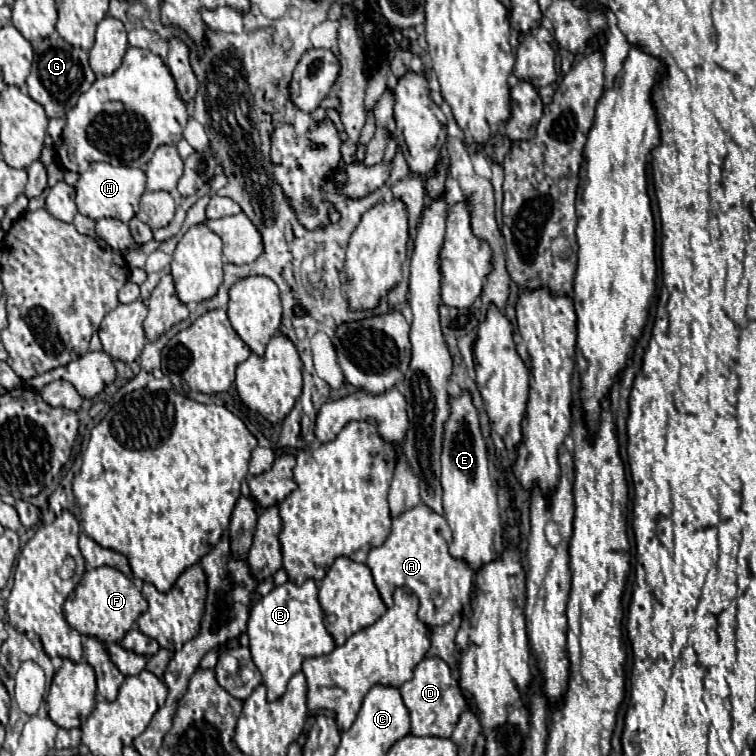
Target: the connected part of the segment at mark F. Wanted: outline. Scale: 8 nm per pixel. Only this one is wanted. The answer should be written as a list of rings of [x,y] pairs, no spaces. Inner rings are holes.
[[[113,567],[87,569],[77,589],[65,601],[65,619],[81,635],[95,637],[101,643],[119,643],[125,633],[135,625],[137,617],[147,611],[147,601],[129,577]]]

